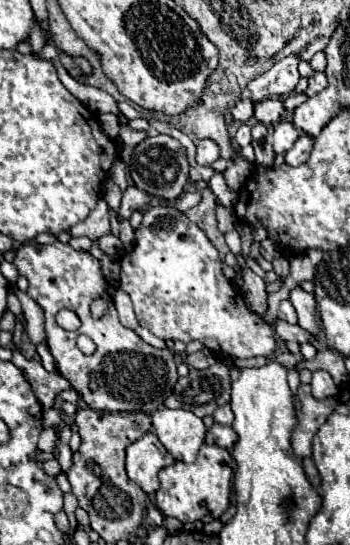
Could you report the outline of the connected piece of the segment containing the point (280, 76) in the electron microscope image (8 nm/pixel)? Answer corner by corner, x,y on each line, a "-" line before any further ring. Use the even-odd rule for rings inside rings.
288,56
282,58
280,62
276,62
268,72
256,76
254,80
248,82
244,96
248,96
254,104
270,98
270,96
286,96
290,92
294,92
296,84
300,80
298,74
298,56

